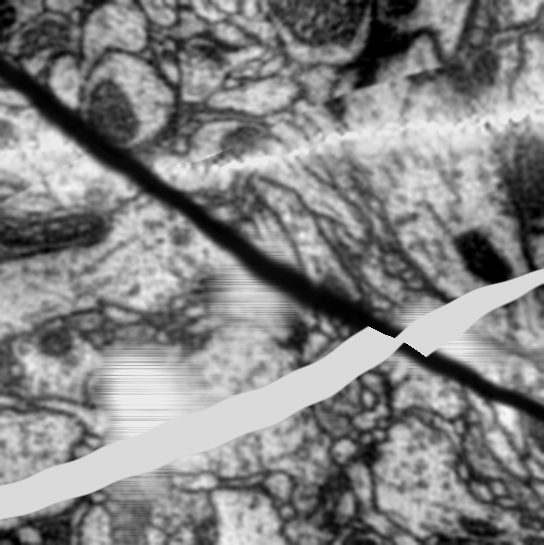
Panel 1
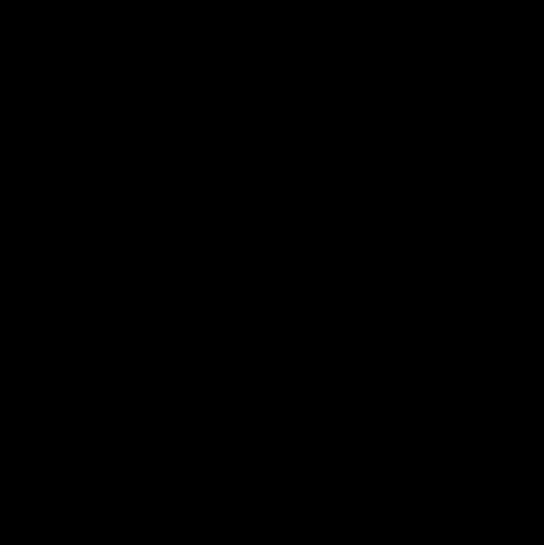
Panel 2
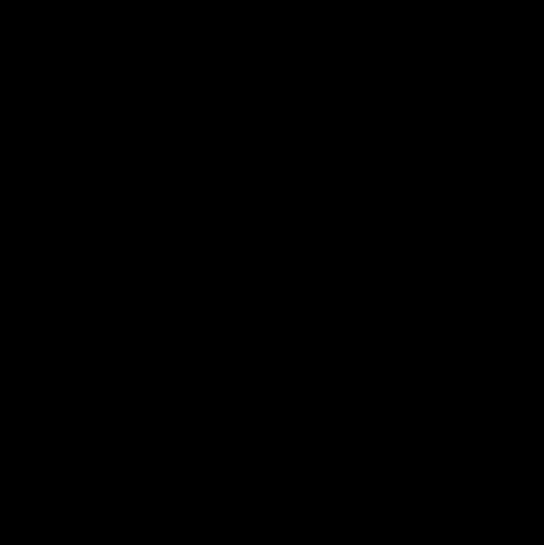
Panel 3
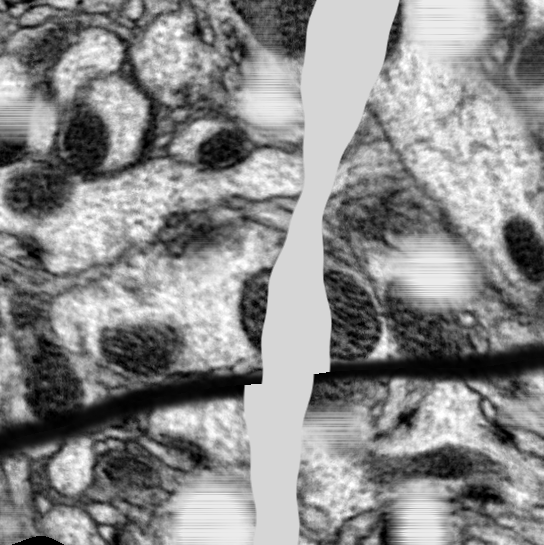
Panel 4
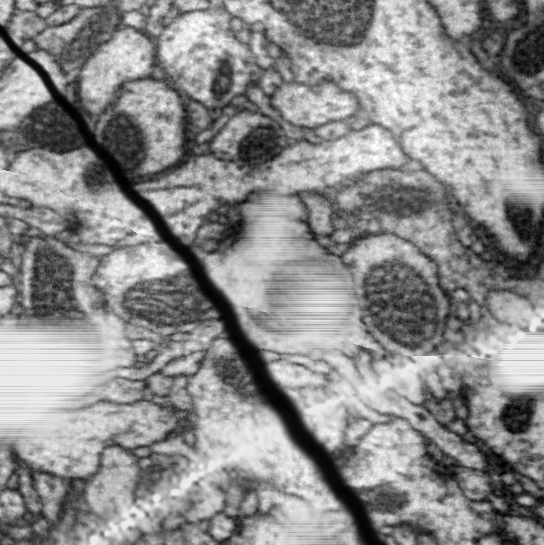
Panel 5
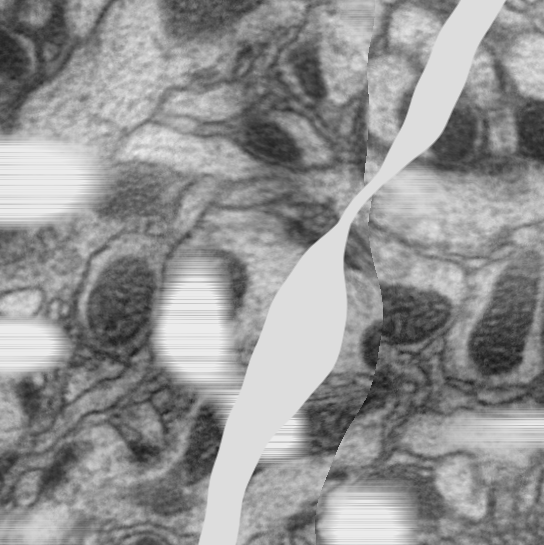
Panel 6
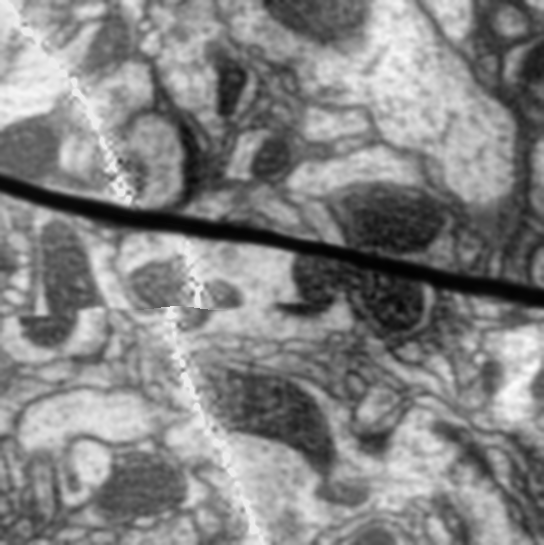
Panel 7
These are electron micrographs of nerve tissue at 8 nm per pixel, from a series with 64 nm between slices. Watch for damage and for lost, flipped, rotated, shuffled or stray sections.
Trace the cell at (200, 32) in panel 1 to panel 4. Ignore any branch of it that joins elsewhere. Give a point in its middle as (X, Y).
(156, 0)

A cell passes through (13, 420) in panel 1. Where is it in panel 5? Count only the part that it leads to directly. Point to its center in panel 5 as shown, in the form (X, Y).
(66, 442)

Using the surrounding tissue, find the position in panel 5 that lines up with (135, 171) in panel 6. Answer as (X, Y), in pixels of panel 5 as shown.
(384, 177)

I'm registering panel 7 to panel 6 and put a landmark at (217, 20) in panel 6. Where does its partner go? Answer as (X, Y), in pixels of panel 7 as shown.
(316, 36)

